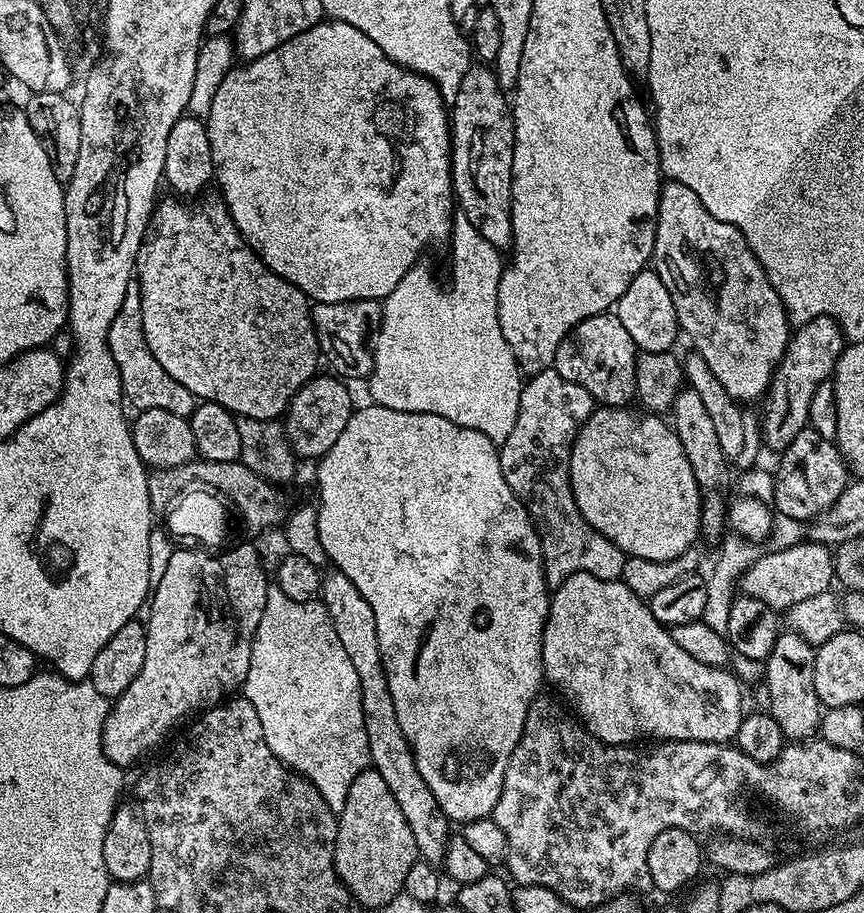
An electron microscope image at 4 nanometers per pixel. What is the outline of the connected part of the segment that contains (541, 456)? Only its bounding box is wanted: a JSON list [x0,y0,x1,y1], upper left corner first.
[499,367,626,590]

